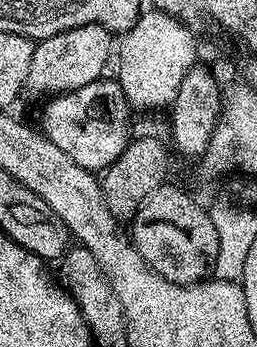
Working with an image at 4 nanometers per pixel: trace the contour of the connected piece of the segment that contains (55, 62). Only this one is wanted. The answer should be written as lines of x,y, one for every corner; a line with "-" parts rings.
84,25
75,27
71,31
63,31
59,35
51,35
47,39
36,42
33,46
33,58
29,68
28,88
37,93
49,93
48,95
60,95
84,90
84,85
89,85
105,69
109,61
109,52
115,49
114,38
103,26

